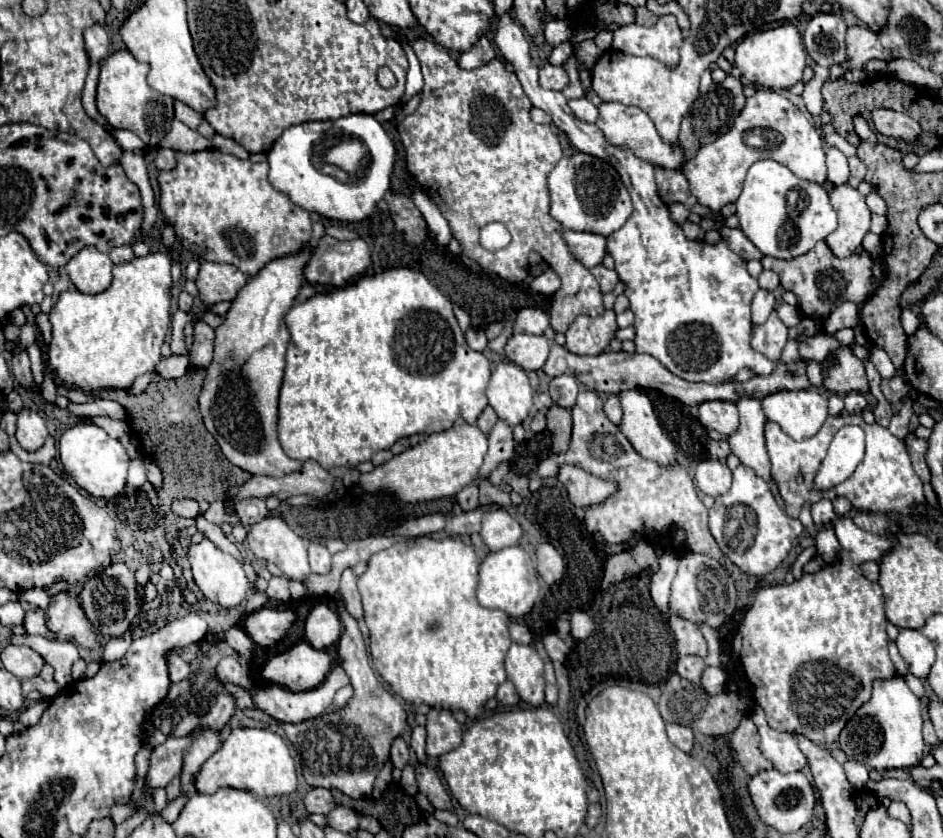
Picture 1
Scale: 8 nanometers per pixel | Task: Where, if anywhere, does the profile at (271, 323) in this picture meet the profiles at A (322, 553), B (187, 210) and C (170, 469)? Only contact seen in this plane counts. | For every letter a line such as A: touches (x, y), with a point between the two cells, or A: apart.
A: apart
B: touches (275, 259)
C: touches (206, 426)

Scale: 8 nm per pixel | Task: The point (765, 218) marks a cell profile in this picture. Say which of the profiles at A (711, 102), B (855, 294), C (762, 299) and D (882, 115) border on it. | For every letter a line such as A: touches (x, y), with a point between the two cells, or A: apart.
A: apart
B: touches (795, 257)
C: apart
D: apart

